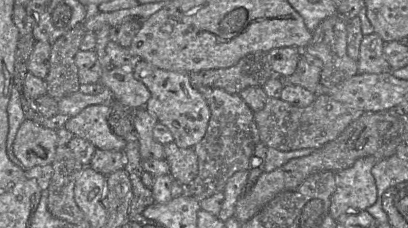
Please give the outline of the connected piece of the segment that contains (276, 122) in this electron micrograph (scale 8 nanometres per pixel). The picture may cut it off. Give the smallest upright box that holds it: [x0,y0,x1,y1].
[254,94,364,151]

